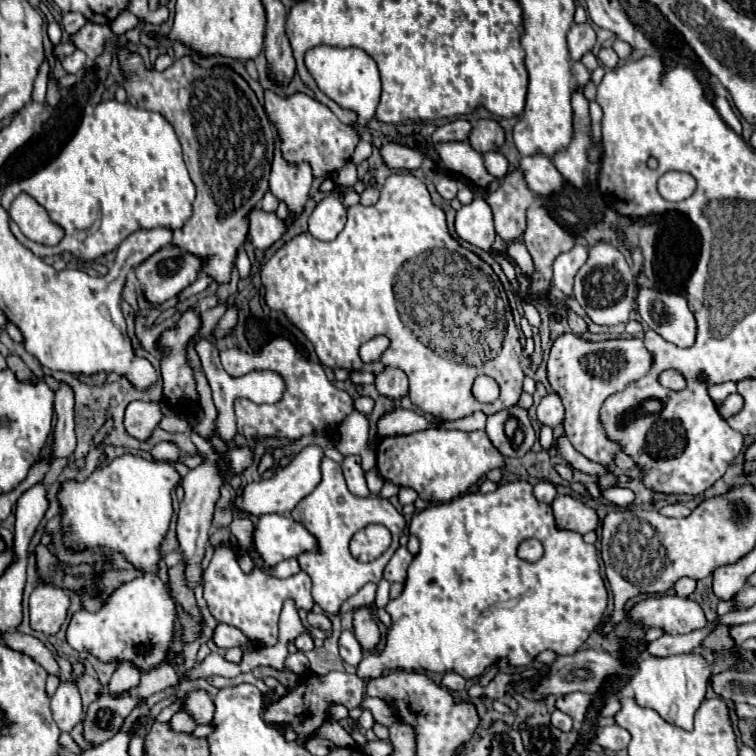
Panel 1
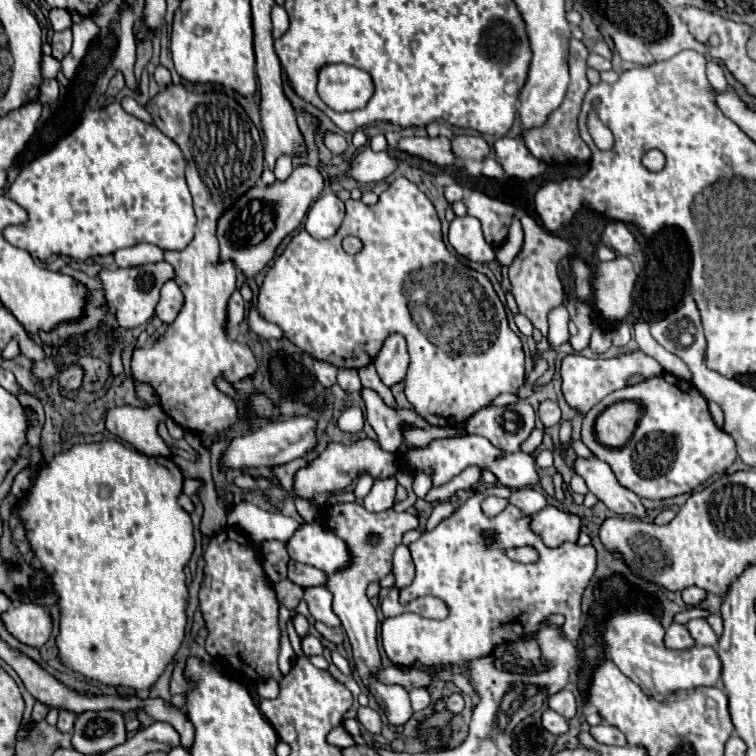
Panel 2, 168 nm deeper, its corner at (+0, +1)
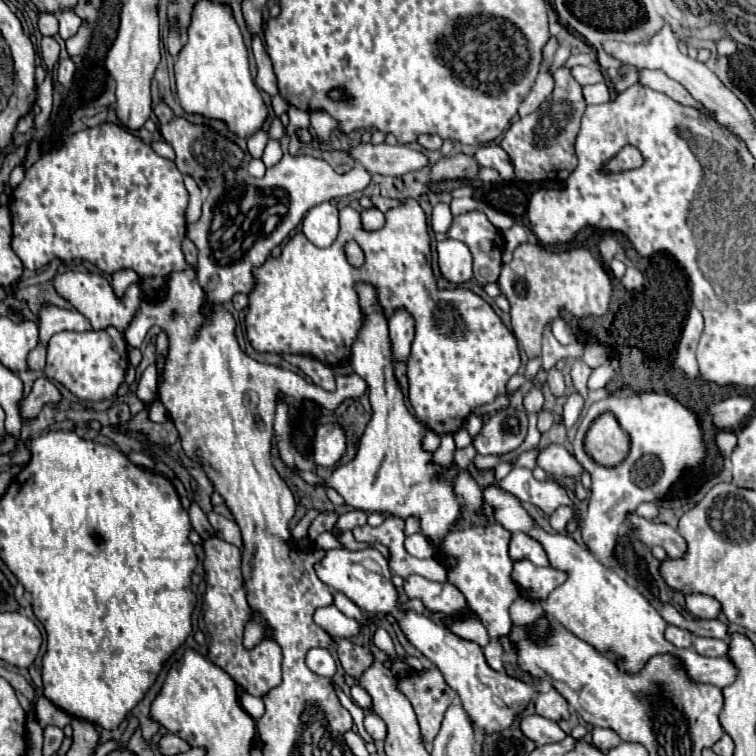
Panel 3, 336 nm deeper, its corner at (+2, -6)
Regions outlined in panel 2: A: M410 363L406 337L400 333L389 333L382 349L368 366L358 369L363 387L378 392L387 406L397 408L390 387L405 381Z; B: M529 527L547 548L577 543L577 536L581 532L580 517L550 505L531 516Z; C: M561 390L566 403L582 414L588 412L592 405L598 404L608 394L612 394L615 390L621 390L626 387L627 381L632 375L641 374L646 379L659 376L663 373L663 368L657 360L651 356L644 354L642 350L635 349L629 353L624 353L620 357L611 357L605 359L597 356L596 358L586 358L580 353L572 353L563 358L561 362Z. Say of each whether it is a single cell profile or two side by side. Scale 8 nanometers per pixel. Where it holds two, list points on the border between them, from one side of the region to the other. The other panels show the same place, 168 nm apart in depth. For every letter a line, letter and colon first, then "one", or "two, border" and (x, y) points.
A: two, border (372, 360), (379, 377), (389, 387)
B: one
C: one

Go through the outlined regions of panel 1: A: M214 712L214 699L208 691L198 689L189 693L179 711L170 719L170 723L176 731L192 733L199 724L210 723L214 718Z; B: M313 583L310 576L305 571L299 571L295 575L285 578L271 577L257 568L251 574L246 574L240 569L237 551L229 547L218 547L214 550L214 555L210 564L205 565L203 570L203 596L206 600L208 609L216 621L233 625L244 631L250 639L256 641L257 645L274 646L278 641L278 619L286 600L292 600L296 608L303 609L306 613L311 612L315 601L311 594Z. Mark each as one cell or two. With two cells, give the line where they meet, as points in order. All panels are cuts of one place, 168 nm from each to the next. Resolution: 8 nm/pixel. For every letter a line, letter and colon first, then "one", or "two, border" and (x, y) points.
A: two, border (181, 708), (185, 708), (198, 724)
B: one

